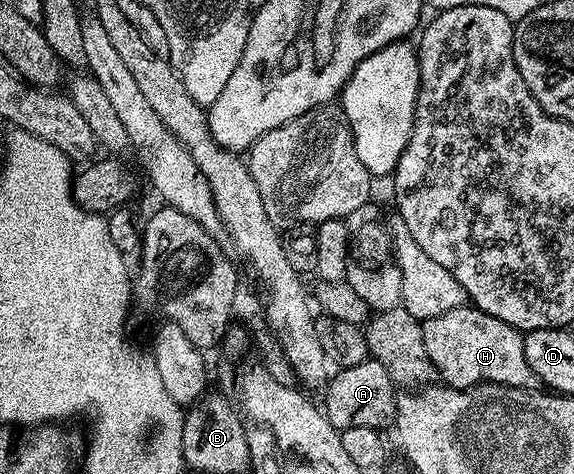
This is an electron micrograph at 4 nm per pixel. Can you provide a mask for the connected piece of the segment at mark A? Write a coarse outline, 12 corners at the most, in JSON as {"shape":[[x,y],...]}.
{"shape":[[383,364],[338,369],[323,409],[337,431],[392,427],[398,391]]}

